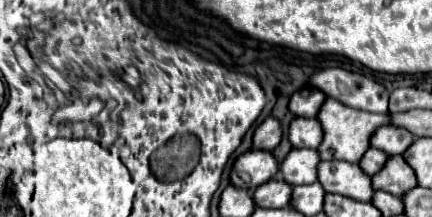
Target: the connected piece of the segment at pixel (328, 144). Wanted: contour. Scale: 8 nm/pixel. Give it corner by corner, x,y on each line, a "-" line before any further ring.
328,98
324,102
324,106
318,112
318,120
324,128
324,142
320,144
318,152
322,160
346,160
346,162
360,162
360,156
366,154
366,150
370,148
370,138
374,134
374,130
378,130
380,126
388,126
390,124
390,114
368,114
368,112
360,112
356,108
350,108
346,104
342,104
336,98

